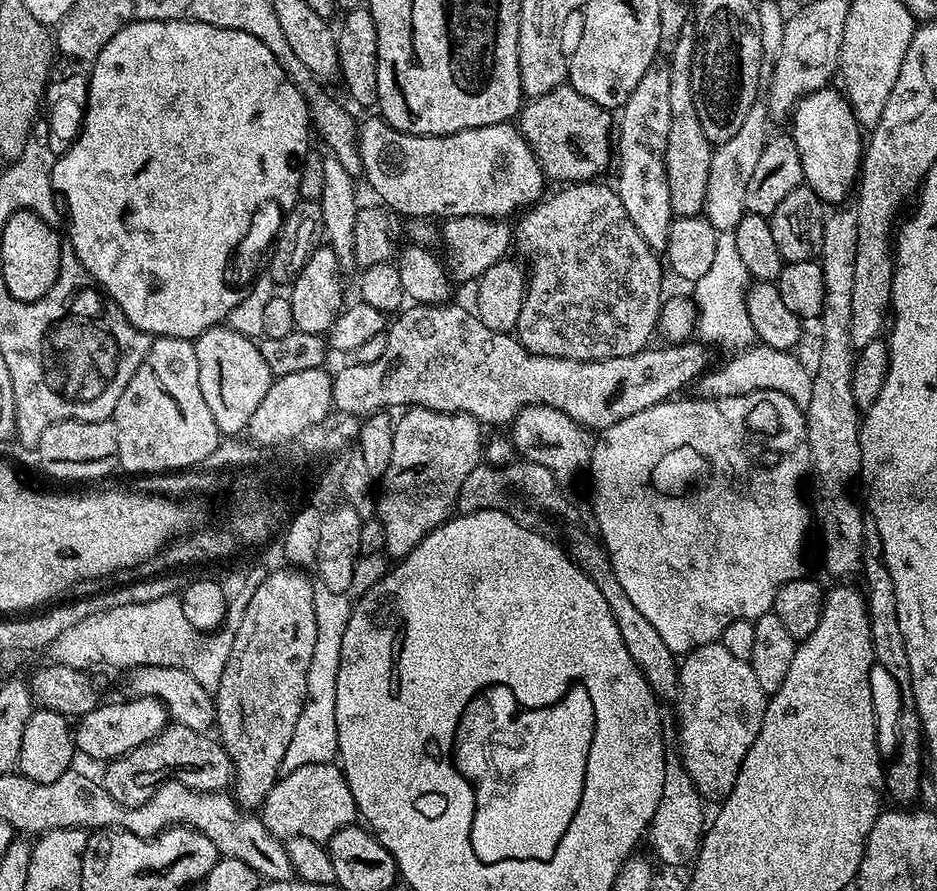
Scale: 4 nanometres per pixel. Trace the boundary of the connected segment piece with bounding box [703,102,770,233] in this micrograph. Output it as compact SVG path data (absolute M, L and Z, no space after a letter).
M757 102L746 114L746 122L742 122L742 130L730 138L730 142L715 145L710 162L710 178L706 184L706 202L703 215L716 227L717 233L735 232L738 222L746 213L746 186L754 175L758 158L762 158L762 150L770 139L770 131L764 125L766 108L763 103Z

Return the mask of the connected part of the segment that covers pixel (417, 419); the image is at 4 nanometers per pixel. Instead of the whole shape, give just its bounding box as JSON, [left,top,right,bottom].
[375,406,482,558]

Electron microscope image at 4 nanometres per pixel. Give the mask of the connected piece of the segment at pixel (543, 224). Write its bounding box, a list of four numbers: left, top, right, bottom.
[514,182,665,360]

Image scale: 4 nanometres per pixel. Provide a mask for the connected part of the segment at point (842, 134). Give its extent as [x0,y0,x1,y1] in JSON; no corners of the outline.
[790,87,862,206]

